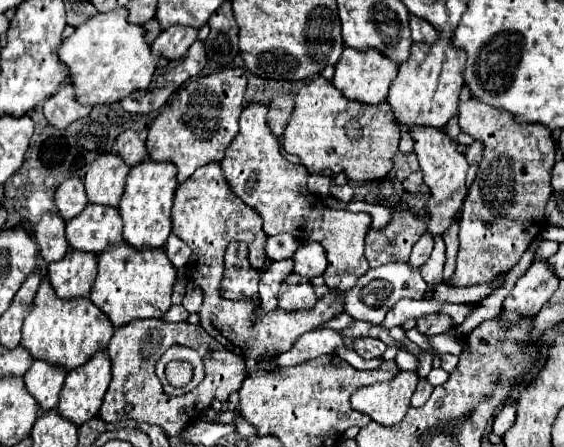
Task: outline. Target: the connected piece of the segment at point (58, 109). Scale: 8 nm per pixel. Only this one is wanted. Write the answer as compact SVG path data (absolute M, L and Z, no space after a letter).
M71 83L61 85L61 89L43 103L43 115L47 119L47 125L55 129L67 129L73 121L87 117L91 107L83 107L73 97Z

